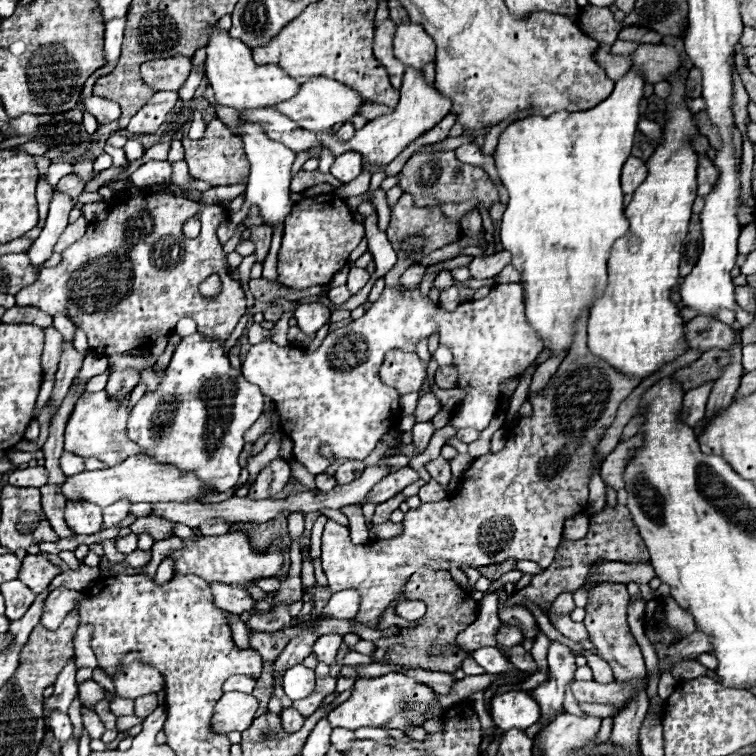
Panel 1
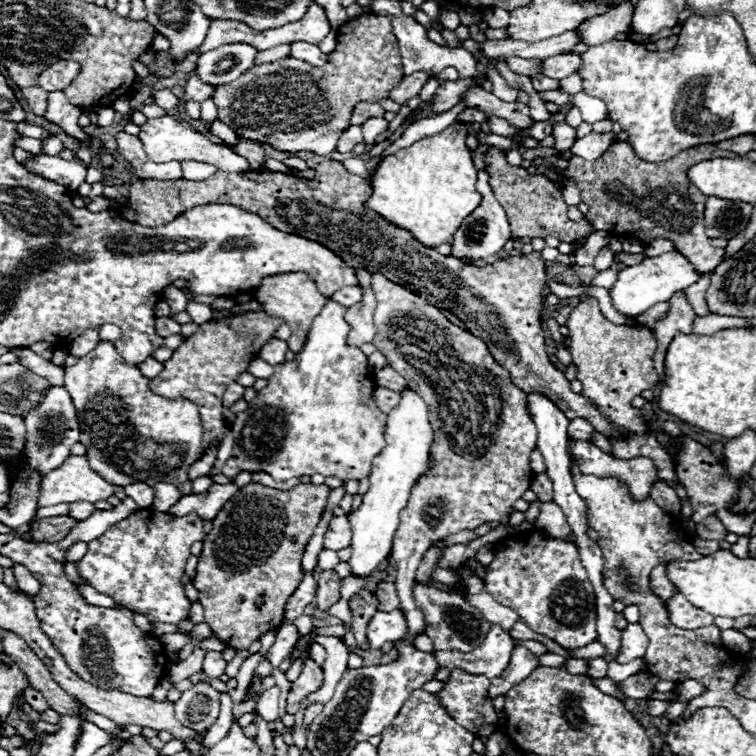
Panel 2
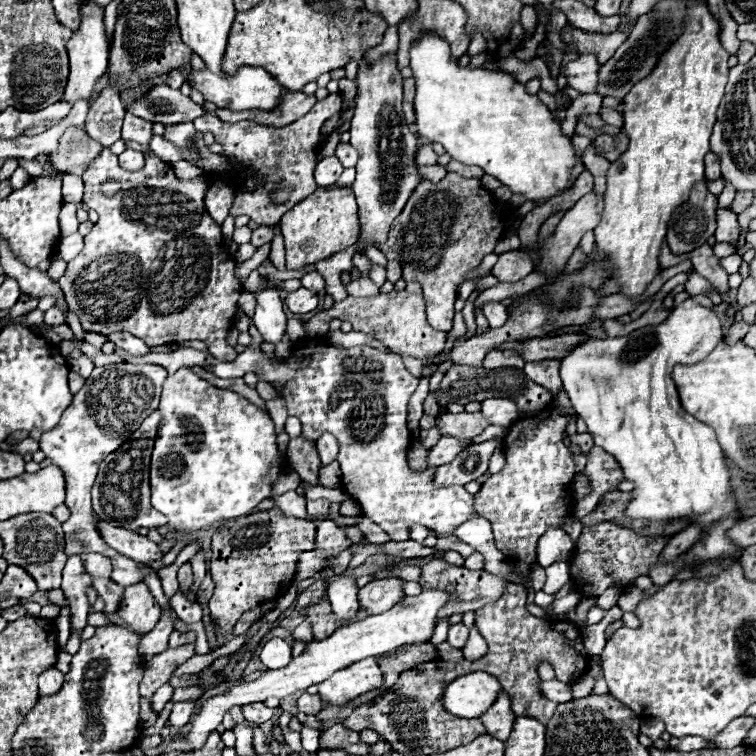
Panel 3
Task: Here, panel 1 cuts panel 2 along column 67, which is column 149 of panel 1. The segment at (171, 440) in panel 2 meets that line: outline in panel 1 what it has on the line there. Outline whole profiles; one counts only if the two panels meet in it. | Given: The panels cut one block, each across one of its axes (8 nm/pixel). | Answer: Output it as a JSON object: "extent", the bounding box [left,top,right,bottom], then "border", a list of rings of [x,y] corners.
{"extent":[140,368,164,390],"border":[[[146,368],[146,370],[142,370],[142,374],[140,374],[140,378],[142,378],[142,382],[148,386],[148,390],[154,390],[158,384],[160,384],[160,378],[162,378],[164,374],[160,372],[160,374],[156,374],[152,368]]]}

